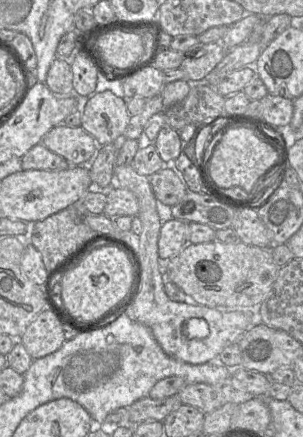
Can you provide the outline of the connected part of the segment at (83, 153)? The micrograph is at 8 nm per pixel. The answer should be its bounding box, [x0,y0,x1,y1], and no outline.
[41,126,99,166]

